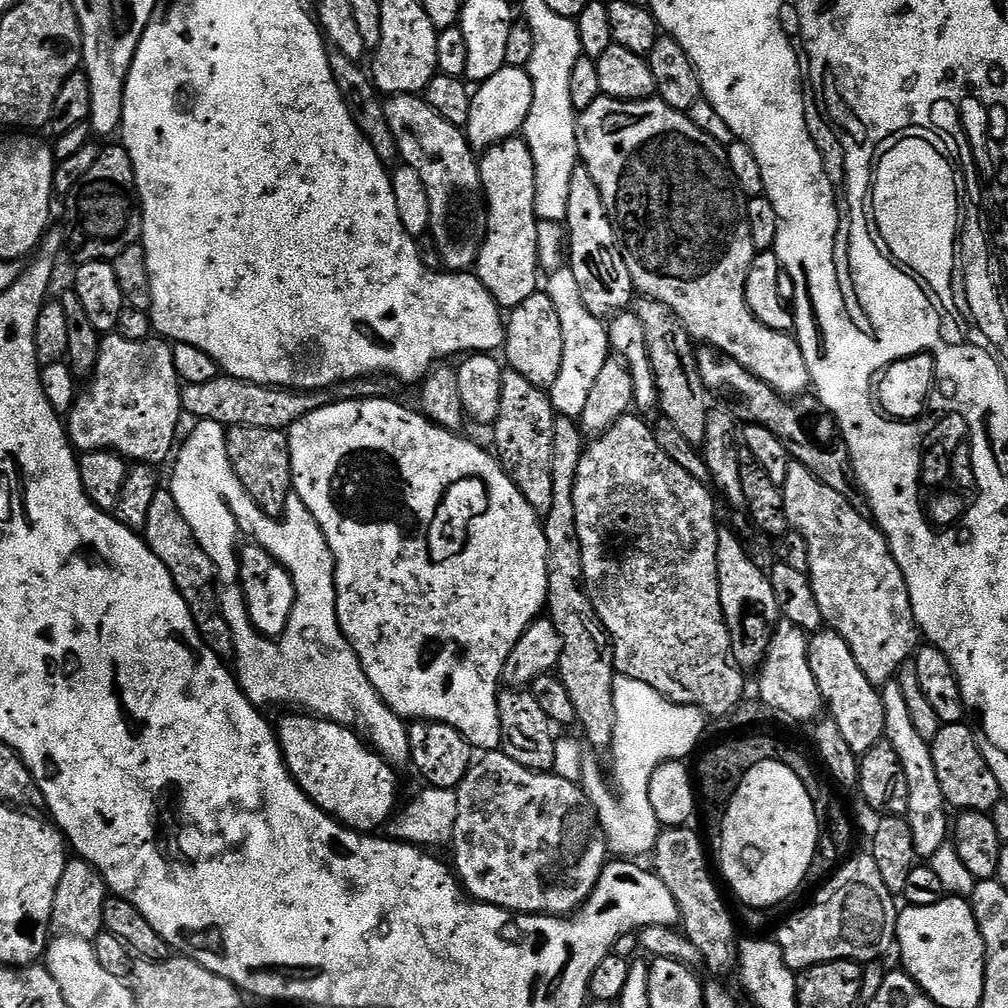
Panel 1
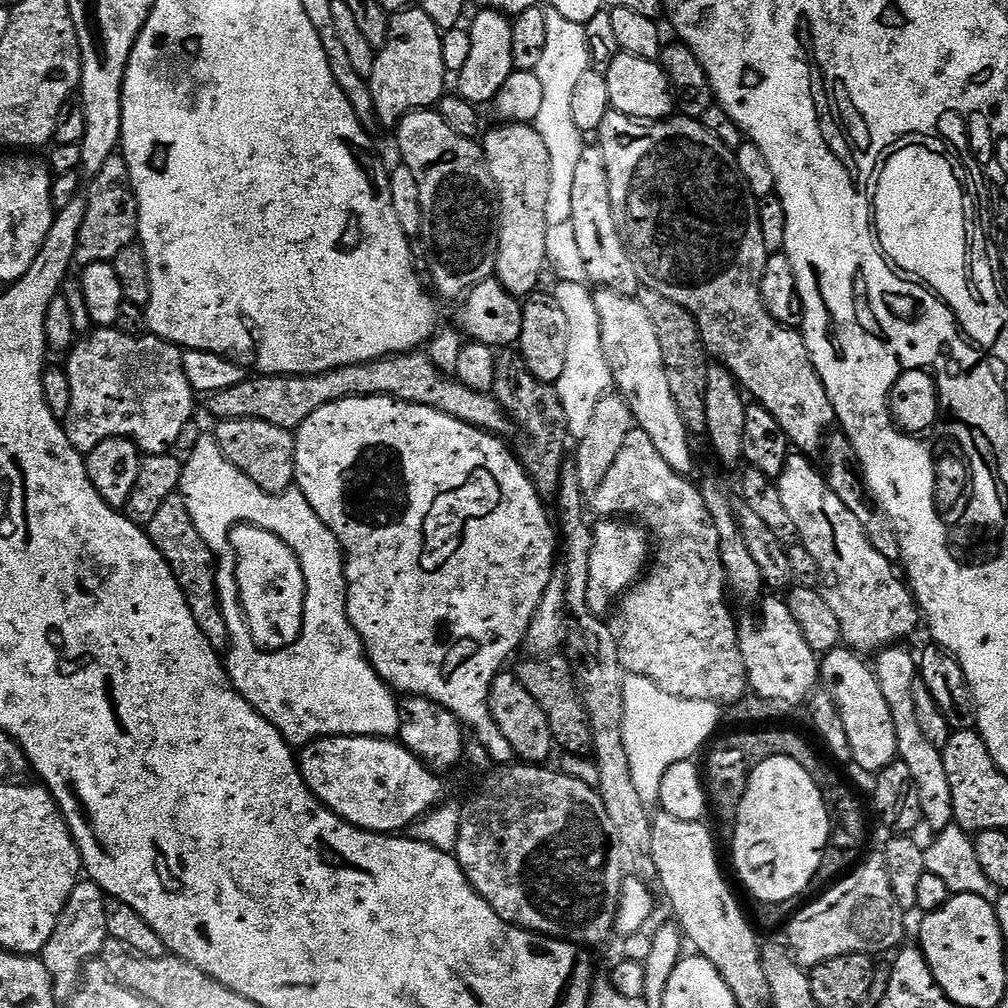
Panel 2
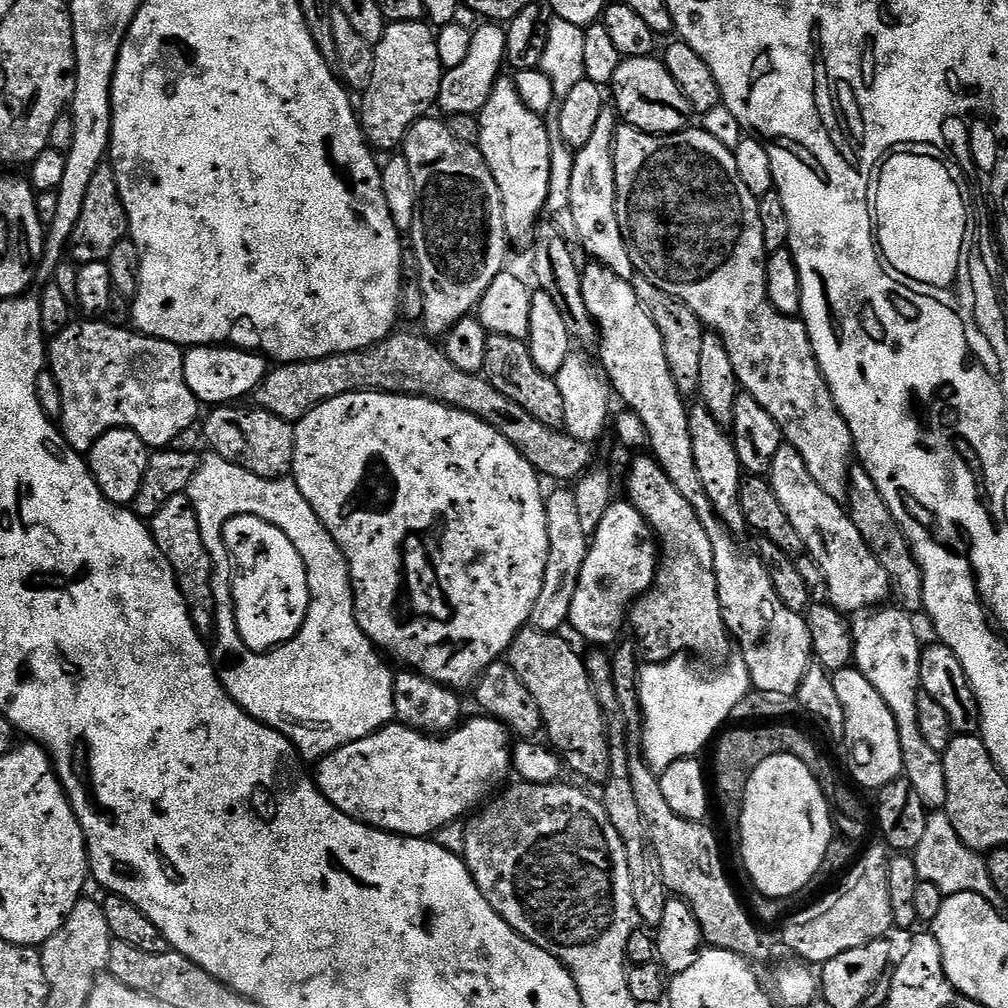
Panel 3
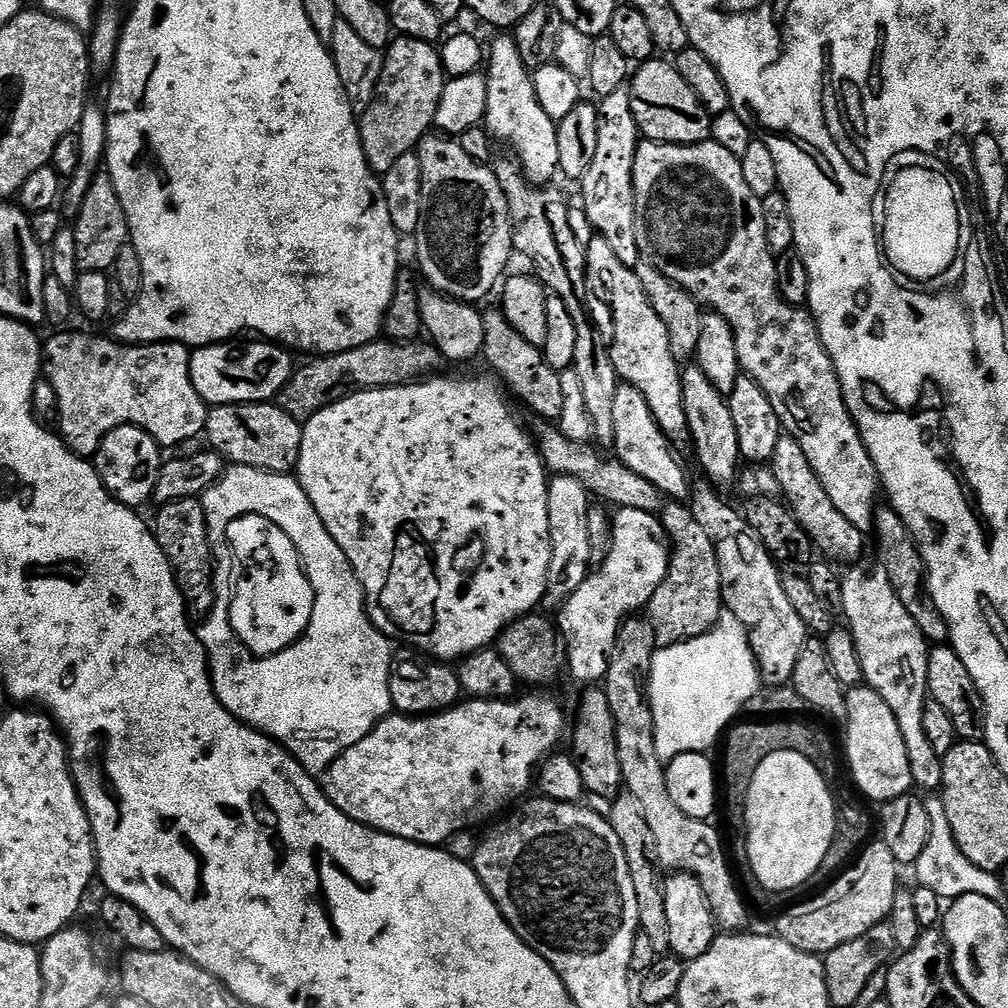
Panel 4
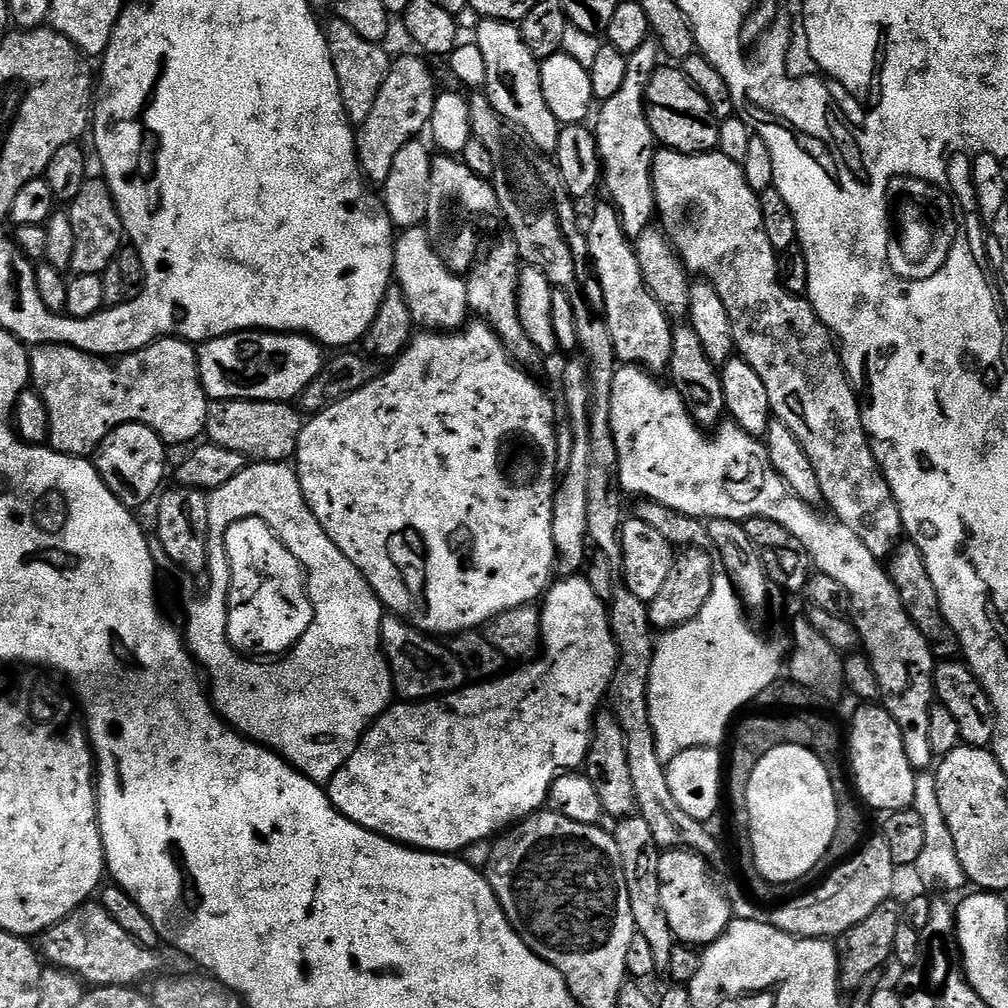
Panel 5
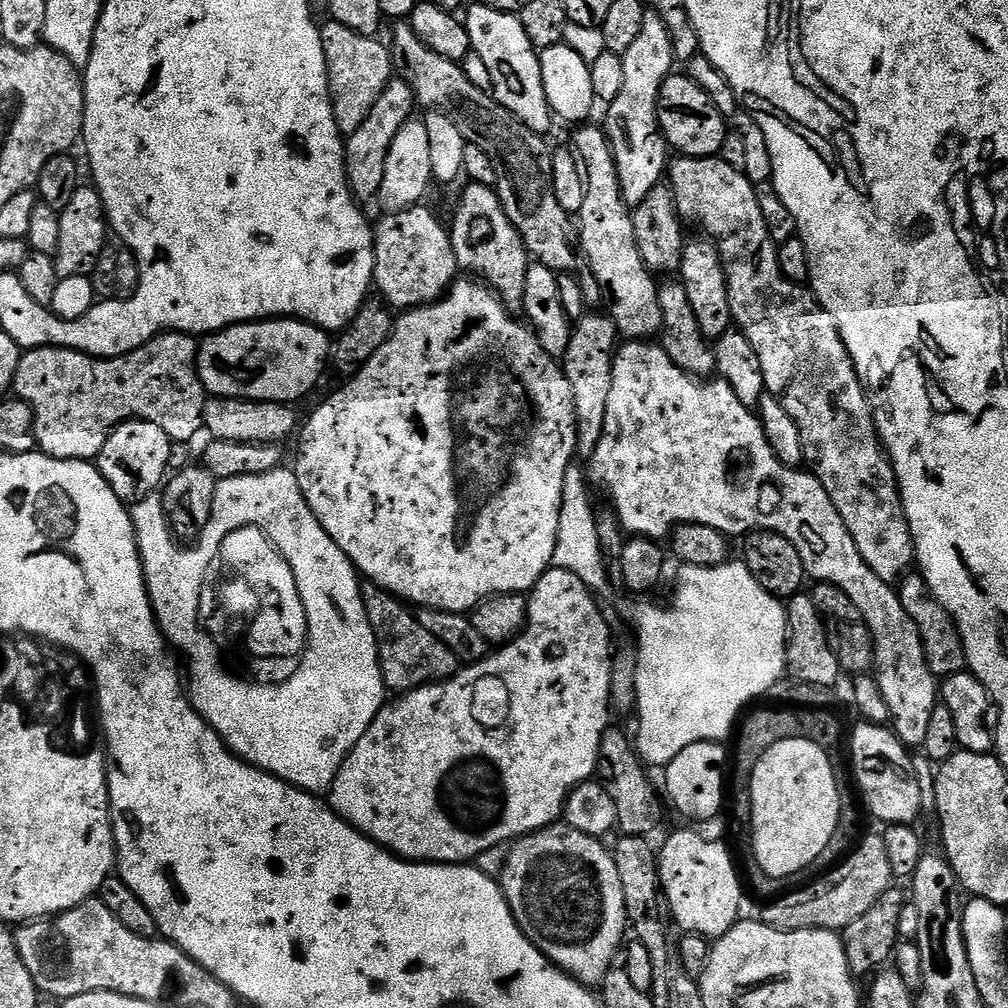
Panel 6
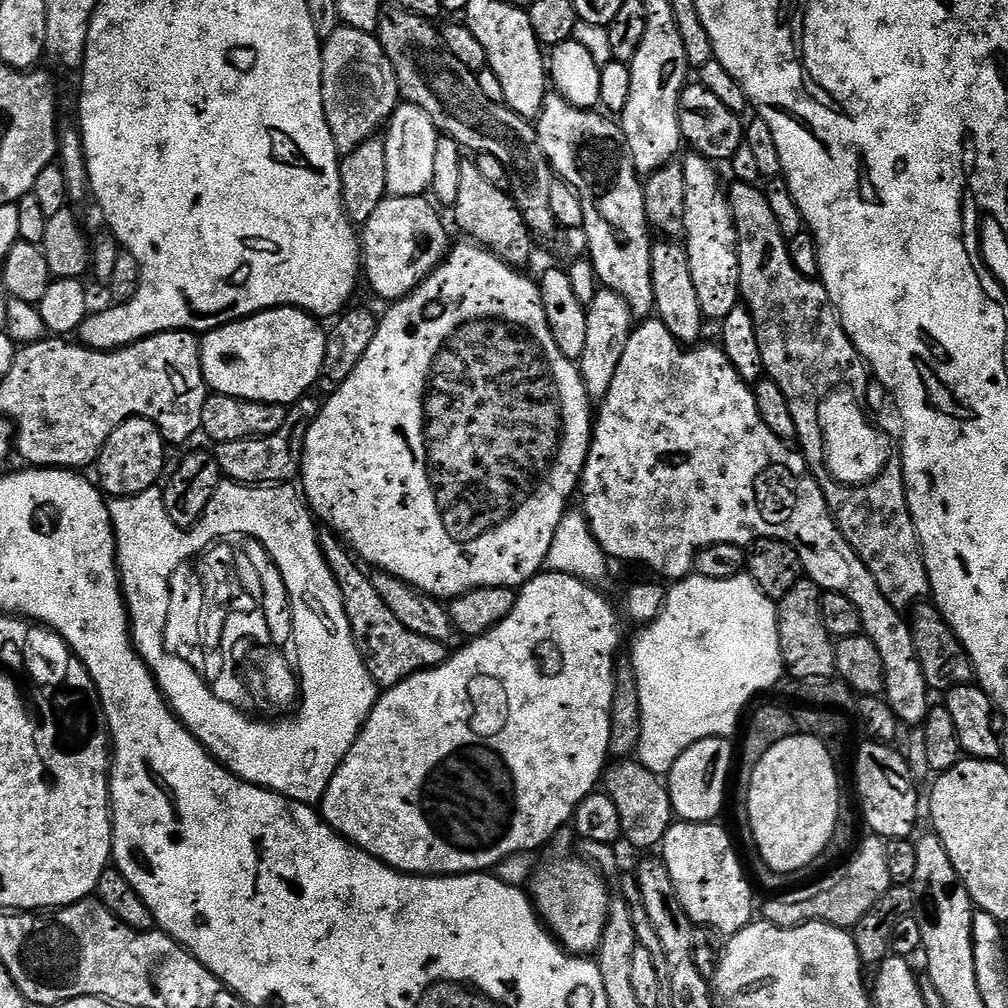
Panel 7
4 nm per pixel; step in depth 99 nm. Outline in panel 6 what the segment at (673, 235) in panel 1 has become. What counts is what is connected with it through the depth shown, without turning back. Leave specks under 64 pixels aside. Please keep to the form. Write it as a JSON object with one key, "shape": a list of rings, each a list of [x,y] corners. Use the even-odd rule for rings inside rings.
{"shape":[[[676,158],[670,164],[670,187],[681,217],[685,221],[691,222],[693,220],[694,223],[701,224],[709,232],[705,233],[713,241],[718,242],[720,256],[724,260],[724,269],[728,279],[730,310],[732,311],[735,327],[744,333],[744,337],[750,342],[750,346],[754,346],[754,354],[758,354],[758,362],[762,366],[762,378],[764,379],[767,395],[778,398],[778,402],[782,402],[786,414],[790,414],[790,418],[794,418],[795,424],[798,425],[798,434],[802,434],[802,446],[804,447],[804,458],[807,467],[812,475],[818,478],[818,482],[822,482],[826,494],[830,494],[830,502],[834,502],[846,530],[850,530],[850,538],[854,538],[854,546],[858,546],[858,554],[862,554],[862,562],[866,562],[866,566],[870,566],[870,570],[874,570],[874,574],[878,574],[878,578],[882,578],[882,582],[895,585],[904,579],[906,573],[911,569],[908,567],[913,567],[916,559],[916,547],[912,541],[910,522],[906,518],[906,510],[900,497],[900,483],[896,480],[896,472],[892,469],[892,461],[888,459],[884,445],[876,434],[874,412],[870,404],[868,408],[868,396],[864,393],[867,392],[865,385],[861,384],[858,378],[854,362],[842,342],[842,334],[838,330],[836,320],[816,301],[816,295],[812,293],[811,287],[795,284],[790,278],[786,278],[786,274],[782,274],[778,246],[768,236],[766,218],[762,218],[762,206],[758,206],[756,185],[744,175],[741,169],[730,166],[722,158]]]}

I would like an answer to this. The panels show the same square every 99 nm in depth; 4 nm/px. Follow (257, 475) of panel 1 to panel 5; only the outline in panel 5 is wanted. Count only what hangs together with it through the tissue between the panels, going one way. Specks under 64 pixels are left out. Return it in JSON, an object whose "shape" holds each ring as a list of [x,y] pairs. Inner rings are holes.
{"shape":[[[217,400],[208,405],[206,436],[211,443],[226,450],[234,450],[234,454],[242,454],[250,462],[282,464],[295,457],[298,438],[304,425],[301,413],[288,402]]]}

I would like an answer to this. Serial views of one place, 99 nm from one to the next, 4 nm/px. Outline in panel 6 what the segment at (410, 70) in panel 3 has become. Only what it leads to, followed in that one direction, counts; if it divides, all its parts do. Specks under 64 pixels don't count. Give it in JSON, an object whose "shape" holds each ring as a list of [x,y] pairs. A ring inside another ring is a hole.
{"shape":[[[393,78],[386,86],[382,98],[370,110],[370,118],[358,126],[344,141],[344,169],[348,175],[348,186],[357,201],[375,201],[382,190],[382,177],[386,175],[386,154],[390,154],[390,146],[397,136],[398,130],[406,126],[408,120],[413,119],[417,111],[416,95],[408,83],[399,78]]]}

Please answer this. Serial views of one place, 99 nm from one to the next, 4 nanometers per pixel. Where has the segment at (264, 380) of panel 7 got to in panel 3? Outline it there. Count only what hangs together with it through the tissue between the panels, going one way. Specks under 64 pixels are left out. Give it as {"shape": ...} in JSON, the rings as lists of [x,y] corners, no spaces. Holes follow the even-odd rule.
{"shape":[[[192,346],[185,351],[184,369],[186,370],[186,386],[195,394],[196,399],[204,406],[228,406],[240,402],[243,396],[251,397],[258,385],[263,382],[270,371],[270,364],[259,351],[243,352],[240,348],[229,346]]]}

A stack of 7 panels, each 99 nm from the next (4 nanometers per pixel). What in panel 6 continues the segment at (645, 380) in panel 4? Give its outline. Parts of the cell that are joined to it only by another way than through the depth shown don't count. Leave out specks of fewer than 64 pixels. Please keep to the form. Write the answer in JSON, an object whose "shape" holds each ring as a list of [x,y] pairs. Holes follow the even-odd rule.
{"shape":[[[588,126],[577,127],[580,129],[576,132],[574,147],[586,190],[586,202],[582,202],[582,210],[578,214],[578,244],[583,259],[585,256],[592,267],[593,278],[608,291],[608,300],[612,303],[610,315],[617,333],[625,341],[644,342],[661,331],[662,310],[656,293],[658,284],[652,281],[655,280],[653,273],[648,271],[642,260],[634,236],[632,212],[620,189],[614,154],[605,129],[584,127]]]}

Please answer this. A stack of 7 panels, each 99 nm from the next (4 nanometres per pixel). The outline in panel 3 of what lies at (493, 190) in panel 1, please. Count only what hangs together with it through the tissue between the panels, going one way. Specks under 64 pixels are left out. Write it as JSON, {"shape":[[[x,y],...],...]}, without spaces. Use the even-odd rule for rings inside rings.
{"shape":[[[500,78],[493,86],[493,92],[489,96],[478,119],[480,121],[479,150],[482,158],[490,166],[490,174],[498,182],[498,190],[502,194],[504,203],[504,217],[506,218],[506,230],[509,241],[513,245],[524,244],[532,236],[540,215],[545,215],[548,203],[548,191],[550,190],[550,158],[552,157],[552,136],[548,128],[543,124],[544,120],[538,113],[532,112],[523,102],[523,98],[516,88],[515,79]]]}

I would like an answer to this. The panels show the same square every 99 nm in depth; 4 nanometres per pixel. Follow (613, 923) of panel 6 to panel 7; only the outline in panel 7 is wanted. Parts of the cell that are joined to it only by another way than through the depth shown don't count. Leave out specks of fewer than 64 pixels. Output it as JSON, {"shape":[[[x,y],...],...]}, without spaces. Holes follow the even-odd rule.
{"shape":[[[560,856],[557,860],[546,861],[541,868],[539,865],[530,877],[526,892],[537,916],[555,936],[556,943],[573,956],[588,958],[602,942],[610,893],[604,885],[605,877],[589,861],[576,856]]]}

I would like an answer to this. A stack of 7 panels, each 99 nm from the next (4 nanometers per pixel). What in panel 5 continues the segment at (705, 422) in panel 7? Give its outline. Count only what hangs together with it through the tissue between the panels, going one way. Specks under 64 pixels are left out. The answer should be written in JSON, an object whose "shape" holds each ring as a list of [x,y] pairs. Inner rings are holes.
{"shape":[[[626,364],[617,367],[614,374],[614,386],[610,390],[610,426],[614,430],[614,446],[618,446],[618,474],[620,475],[620,486],[625,493],[628,492],[635,498],[643,498],[653,500],[662,506],[670,506],[670,510],[678,510],[687,516],[699,516],[701,520],[707,522],[709,520],[735,520],[743,522],[750,518],[770,518],[774,522],[778,522],[782,526],[786,526],[786,530],[790,530],[790,534],[794,534],[794,538],[798,538],[798,542],[802,542],[802,546],[808,551],[808,556],[812,559],[815,571],[822,574],[830,574],[830,578],[834,578],[837,582],[842,582],[842,586],[848,592],[848,602],[851,611],[854,613],[854,623],[860,633],[863,651],[866,653],[868,663],[871,664],[874,674],[876,675],[876,683],[880,685],[880,694],[882,697],[883,707],[888,709],[888,713],[894,718],[894,722],[898,722],[898,730],[902,730],[902,746],[906,746],[906,758],[910,758],[910,766],[917,770],[928,770],[933,767],[934,757],[930,750],[930,710],[934,703],[934,689],[932,686],[932,674],[934,671],[934,657],[932,651],[928,649],[928,643],[922,638],[922,634],[914,626],[914,622],[910,622],[910,618],[906,614],[906,610],[902,606],[902,602],[898,598],[898,590],[894,586],[894,582],[890,582],[887,567],[881,561],[874,558],[874,554],[870,554],[870,550],[866,550],[866,546],[862,546],[862,538],[858,538],[858,534],[854,534],[854,530],[850,530],[850,526],[841,524],[839,520],[831,515],[823,516],[819,511],[819,507],[802,502],[802,498],[798,498],[786,486],[786,482],[776,473],[774,466],[768,461],[765,455],[766,448],[757,437],[746,434],[746,430],[742,430],[736,424],[724,422],[719,425],[709,435],[705,429],[696,424],[692,420],[692,415],[686,410],[686,406],[682,402],[682,398],[677,394],[676,389],[667,383],[659,384],[657,377],[653,373],[637,368],[635,364]]]}

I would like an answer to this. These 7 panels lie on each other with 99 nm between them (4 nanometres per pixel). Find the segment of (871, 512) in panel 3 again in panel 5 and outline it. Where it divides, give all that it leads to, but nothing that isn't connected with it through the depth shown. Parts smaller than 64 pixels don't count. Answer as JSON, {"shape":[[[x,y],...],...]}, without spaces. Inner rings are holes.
{"shape":[[[901,542],[892,551],[886,561],[890,582],[898,590],[898,598],[914,626],[922,634],[922,638],[928,643],[928,649],[932,651],[937,661],[946,660],[957,655],[960,643],[954,634],[954,630],[946,622],[946,614],[942,614],[942,606],[938,602],[938,594],[934,590],[934,582],[930,582],[930,574],[926,570],[926,562],[922,558],[922,550],[911,542]]]}

